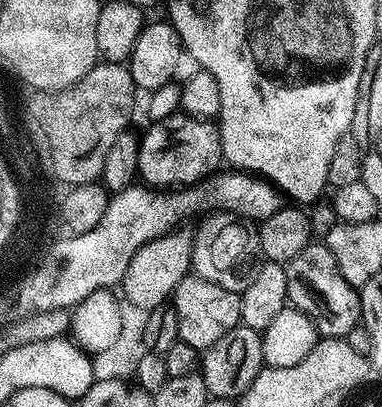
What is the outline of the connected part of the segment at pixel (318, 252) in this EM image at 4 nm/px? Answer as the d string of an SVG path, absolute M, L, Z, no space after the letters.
M312 242L285 265L287 269L287 303L315 323L315 331L323 338L347 338L361 324L363 307L359 301L360 289L345 282L345 274L337 266L337 258L326 243Z

